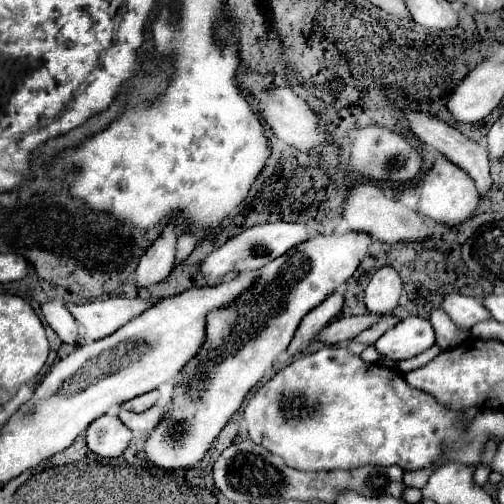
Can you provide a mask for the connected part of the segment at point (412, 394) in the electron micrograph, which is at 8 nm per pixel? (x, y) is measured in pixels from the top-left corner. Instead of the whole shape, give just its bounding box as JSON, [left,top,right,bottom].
[245,347,467,471]

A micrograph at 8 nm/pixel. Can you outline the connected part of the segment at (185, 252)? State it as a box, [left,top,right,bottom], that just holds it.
[177,231,197,261]

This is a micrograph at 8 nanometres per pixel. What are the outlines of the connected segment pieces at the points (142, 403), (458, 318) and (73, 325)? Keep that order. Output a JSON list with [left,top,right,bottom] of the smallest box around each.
[[123,389,159,413],[441,293,491,331],[41,301,79,343]]

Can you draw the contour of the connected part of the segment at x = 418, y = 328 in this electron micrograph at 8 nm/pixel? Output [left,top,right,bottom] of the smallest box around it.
[375,317,435,361]

